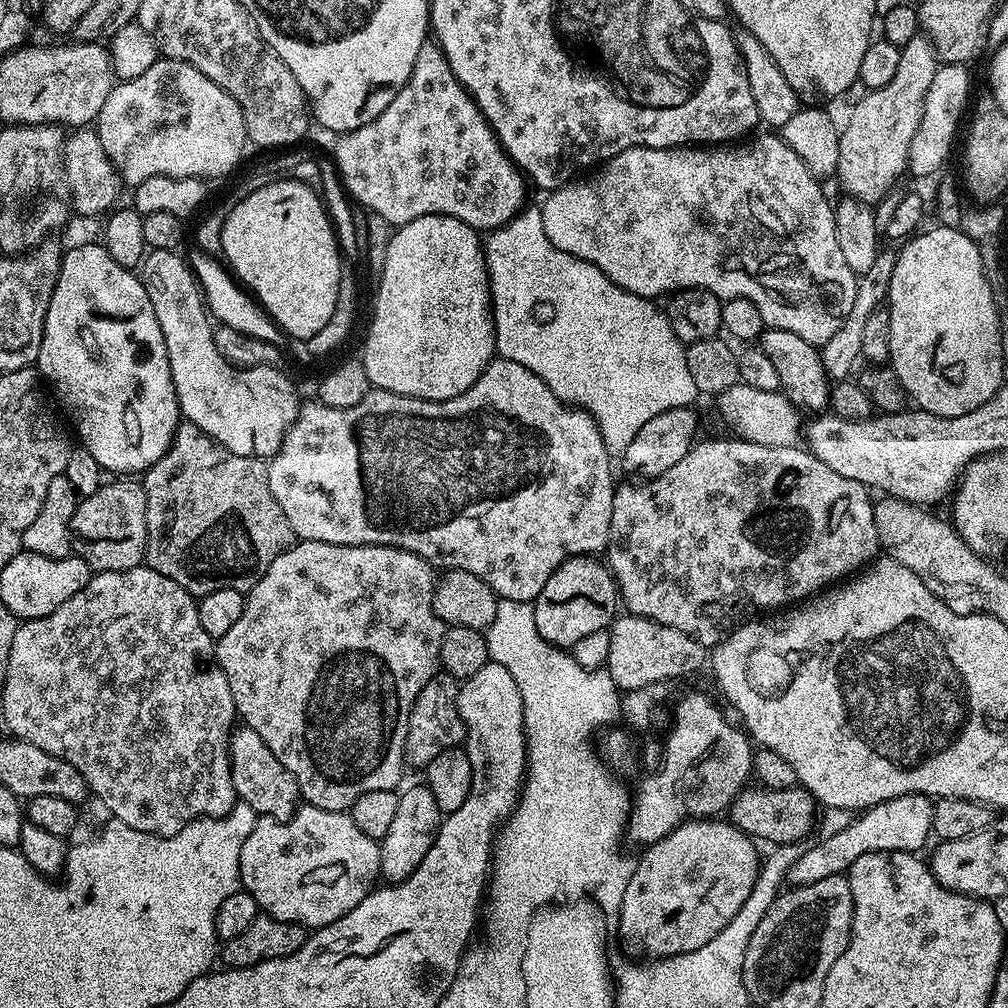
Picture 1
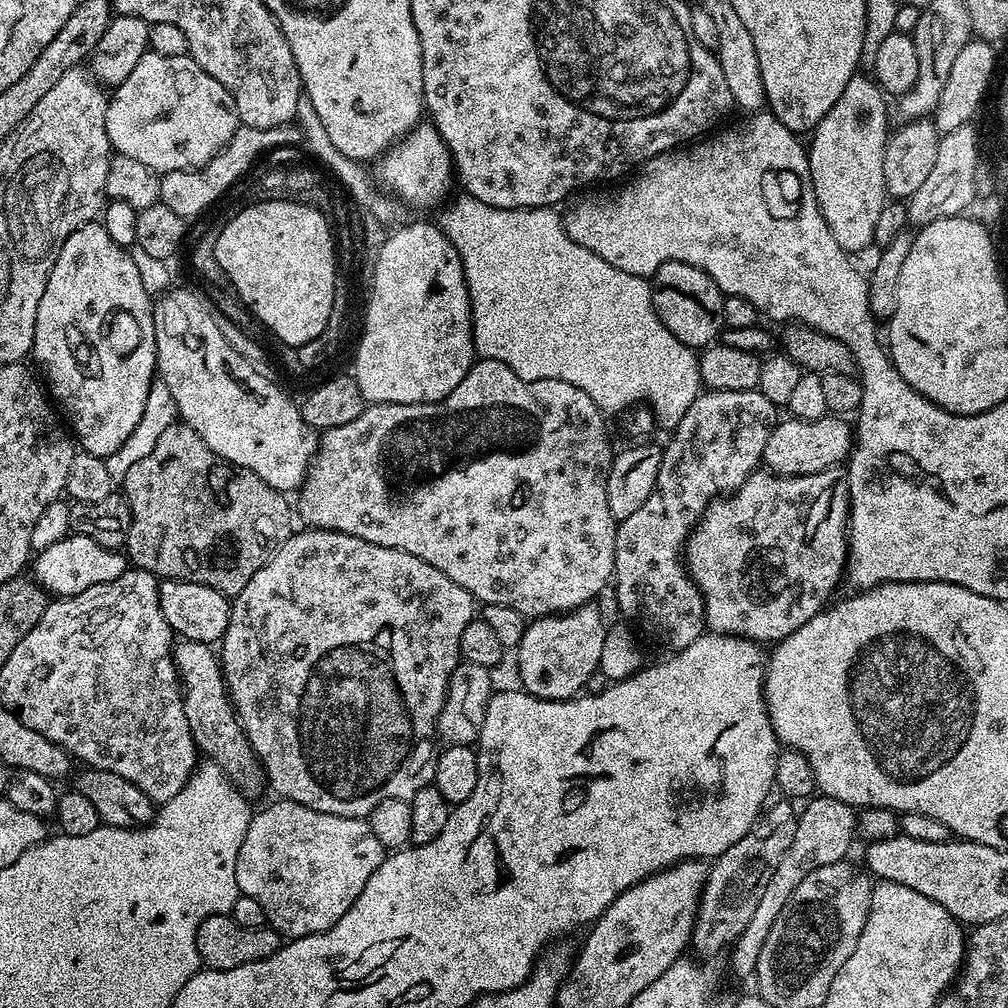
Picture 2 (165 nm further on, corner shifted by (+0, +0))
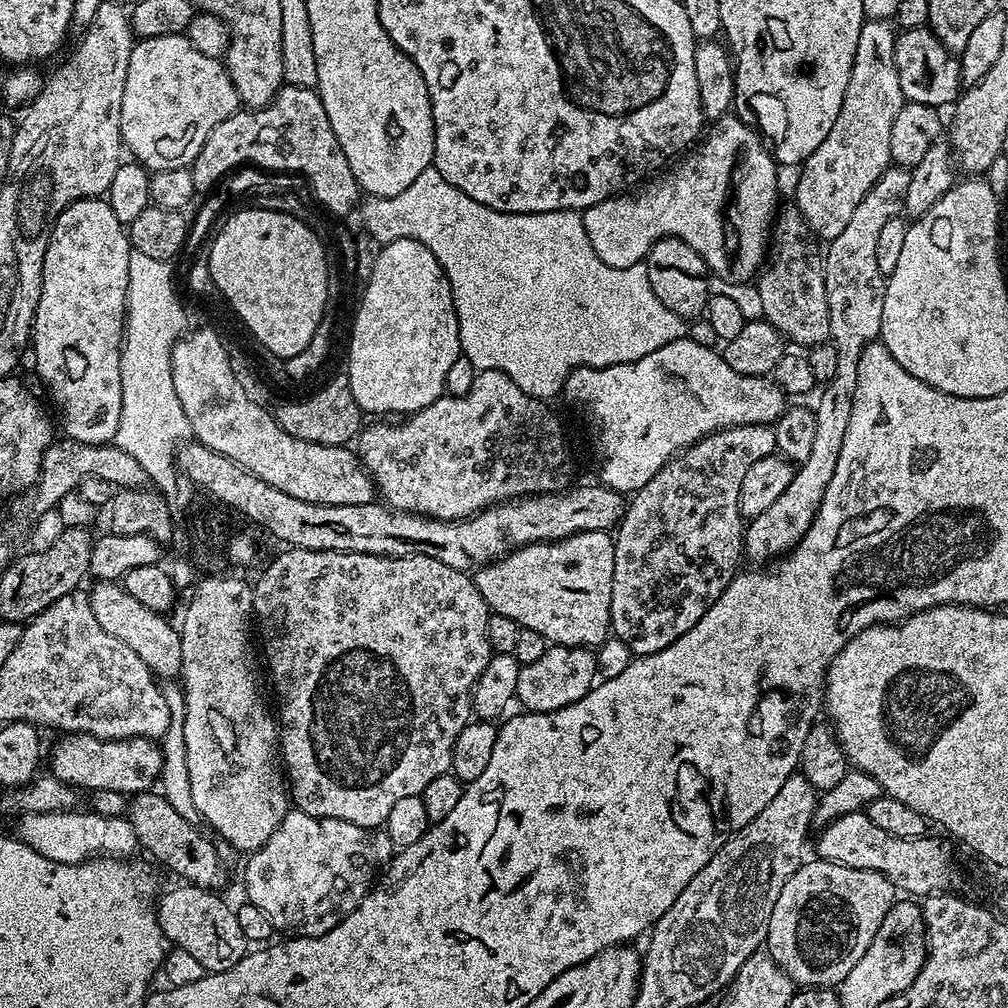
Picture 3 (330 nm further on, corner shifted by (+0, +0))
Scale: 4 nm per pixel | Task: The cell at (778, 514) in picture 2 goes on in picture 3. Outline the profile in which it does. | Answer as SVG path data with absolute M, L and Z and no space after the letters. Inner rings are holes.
M891 165L883 172L878 182L871 187L866 197L854 210L853 217L840 234L829 241L824 252L824 277L826 278L827 306L830 310L829 339L838 350L837 369L834 377L824 385L817 404L814 404L818 434L814 434L814 450L793 471L786 494L772 503L766 514L758 514L747 521L744 530L743 555L752 560L772 562L795 548L814 522L822 494L834 478L834 466L838 466L838 454L842 454L842 438L850 427L850 415L854 404L854 390L858 382L858 358L869 343L880 334L882 306L885 305L886 278L875 261L875 243L878 233L891 217L903 213L909 171L899 165Z

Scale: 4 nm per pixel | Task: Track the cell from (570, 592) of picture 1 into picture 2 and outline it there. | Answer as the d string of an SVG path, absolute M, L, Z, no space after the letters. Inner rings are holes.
M595 603L572 612L533 619L524 629L522 642L514 650L523 691L543 700L571 700L585 691L584 683L596 676L606 631L604 616Z

